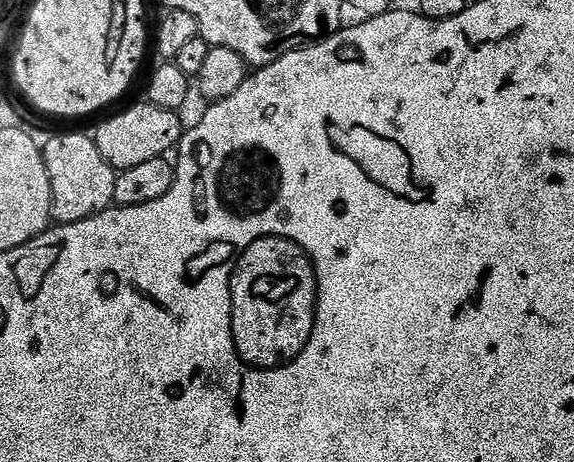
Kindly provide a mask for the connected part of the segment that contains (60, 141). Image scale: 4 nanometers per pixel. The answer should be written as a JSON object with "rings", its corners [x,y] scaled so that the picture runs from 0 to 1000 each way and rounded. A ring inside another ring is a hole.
{"rings":[[[94,292],[73,318],[94,429],[92,472],[103,485],[131,483],[186,455],[199,437],[200,364],[152,292]]]}

